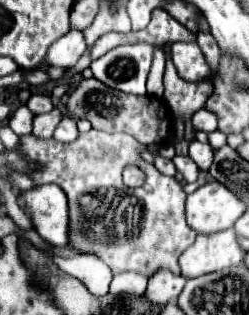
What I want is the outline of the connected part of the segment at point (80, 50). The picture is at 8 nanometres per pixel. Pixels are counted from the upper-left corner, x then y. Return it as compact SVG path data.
M69 31L67 35L63 35L61 39L57 39L47 55L45 55L45 63L49 67L63 67L63 69L69 69L77 63L77 59L85 53L87 45L85 45L85 39L83 39L83 33L81 31Z

